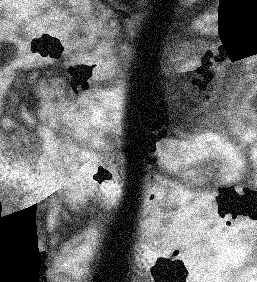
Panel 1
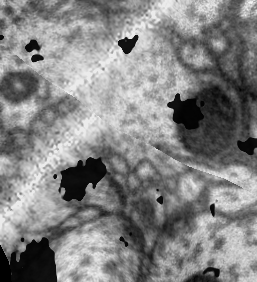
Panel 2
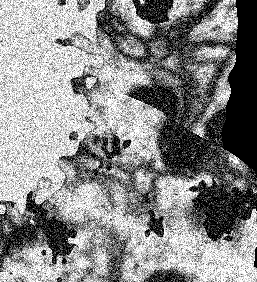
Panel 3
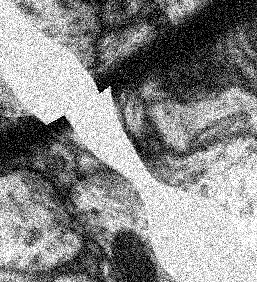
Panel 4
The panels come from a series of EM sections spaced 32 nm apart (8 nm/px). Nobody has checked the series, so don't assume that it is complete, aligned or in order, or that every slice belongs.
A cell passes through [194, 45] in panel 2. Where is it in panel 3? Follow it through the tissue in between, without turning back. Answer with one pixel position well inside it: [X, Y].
[132, 47]

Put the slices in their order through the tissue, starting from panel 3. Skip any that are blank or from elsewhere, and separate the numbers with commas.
3, 1, 4, 2

